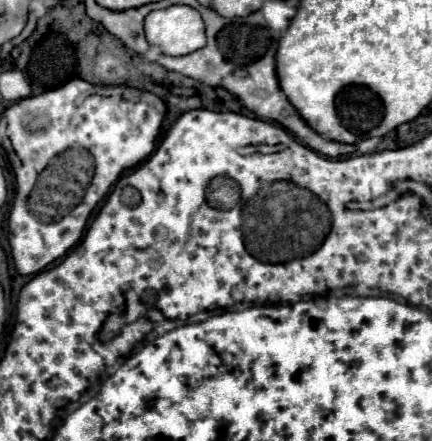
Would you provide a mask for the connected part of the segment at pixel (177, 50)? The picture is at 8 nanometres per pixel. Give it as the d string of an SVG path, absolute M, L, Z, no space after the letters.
M174 4L170 8L150 12L144 20L144 30L146 30L146 40L158 46L162 54L168 54L168 56L186 56L206 46L206 28L200 12L184 4Z

